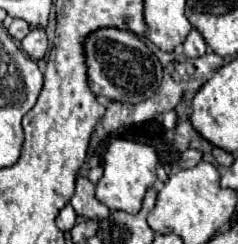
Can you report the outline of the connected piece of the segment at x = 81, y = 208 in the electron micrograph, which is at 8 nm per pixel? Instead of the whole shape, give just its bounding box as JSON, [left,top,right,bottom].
[70,177,110,221]

